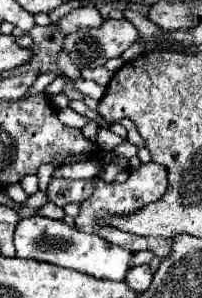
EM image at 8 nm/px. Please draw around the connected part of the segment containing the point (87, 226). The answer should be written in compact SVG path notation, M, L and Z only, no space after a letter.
M142 163L139 167L130 171L129 177L124 183L105 183L103 179L95 179L95 191L93 195L81 203L81 215L77 215L75 225L79 231L85 233L97 233L99 237L103 237L105 241L119 245L123 249L129 251L153 251L155 257L165 259L171 253L171 245L167 237L139 237L139 235L131 235L131 233L123 233L119 229L115 229L109 223L103 223L105 217L113 217L113 215L129 215L139 211L141 207L161 199L167 191L167 171L165 167L161 167L159 163Z

